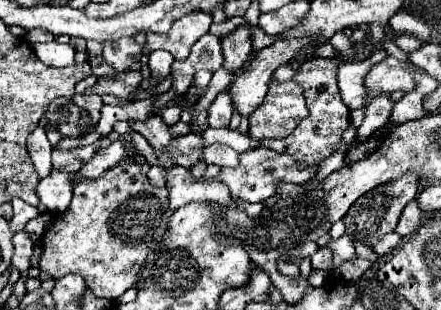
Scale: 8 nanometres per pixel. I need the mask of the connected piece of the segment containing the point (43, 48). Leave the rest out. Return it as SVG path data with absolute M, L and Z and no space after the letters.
M50 41L50 43L34 43L32 47L38 53L38 57L52 67L64 67L74 63L74 49L70 45Z

